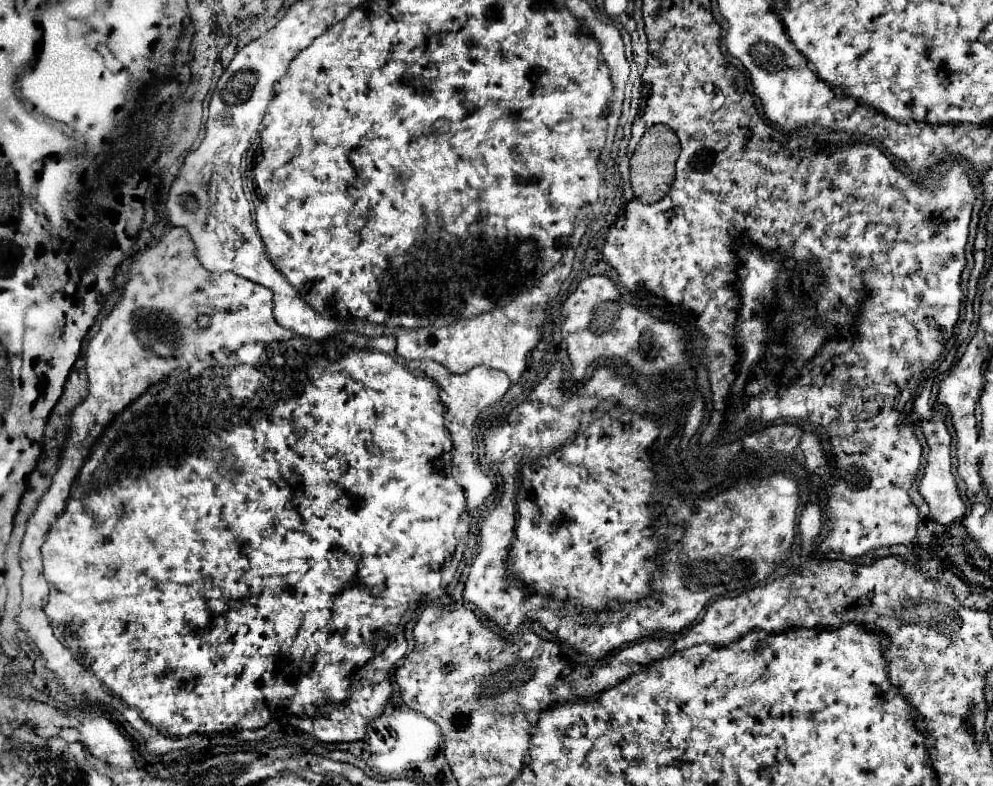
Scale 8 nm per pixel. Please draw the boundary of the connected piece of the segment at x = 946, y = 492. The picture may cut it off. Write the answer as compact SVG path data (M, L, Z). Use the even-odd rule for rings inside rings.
M948 447L948 455L932 455L932 471L926 471L920 479L920 495L924 497L924 501L930 507L930 519L948 527L952 525L956 519L960 519L964 515L964 501L960 499L956 481L952 477L952 467L950 467L950 447Z

